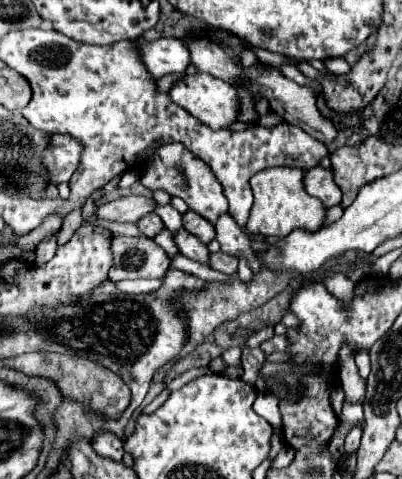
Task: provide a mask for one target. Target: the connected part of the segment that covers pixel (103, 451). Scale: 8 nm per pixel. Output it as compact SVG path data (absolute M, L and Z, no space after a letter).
M98 434L94 438L94 448L96 448L96 454L98 456L108 456L110 460L116 460L116 462L122 462L122 454L124 454L124 448L122 448L122 440L114 434Z

